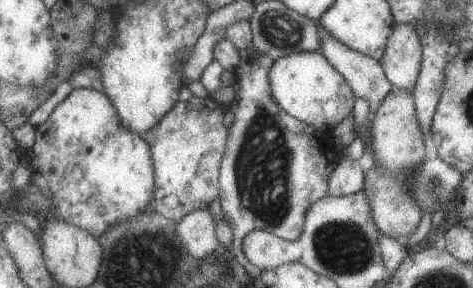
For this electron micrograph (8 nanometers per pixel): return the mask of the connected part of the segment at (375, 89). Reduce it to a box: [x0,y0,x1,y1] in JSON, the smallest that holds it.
[314,20,393,112]

